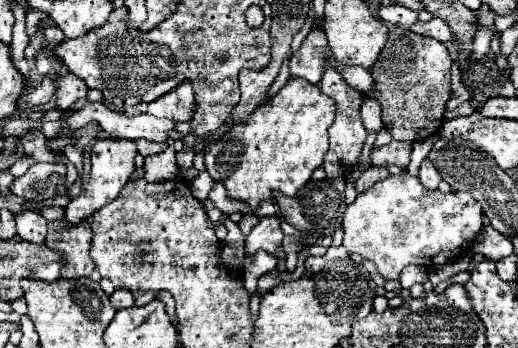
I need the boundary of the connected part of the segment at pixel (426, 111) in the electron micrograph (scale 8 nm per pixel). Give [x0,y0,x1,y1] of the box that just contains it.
[370,26,452,142]

